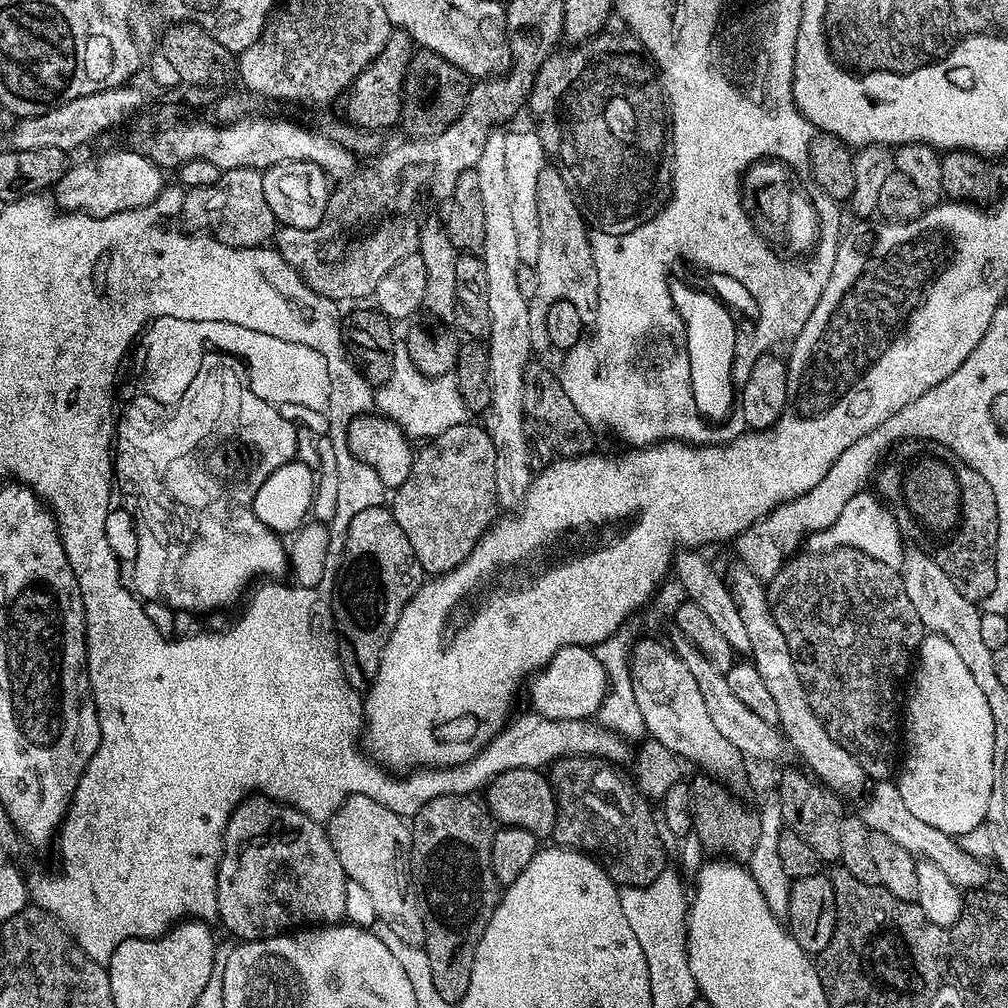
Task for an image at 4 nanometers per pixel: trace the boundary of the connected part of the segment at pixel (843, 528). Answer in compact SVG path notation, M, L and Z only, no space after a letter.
M862 490L857 496L850 498L846 506L842 506L842 514L838 522L834 522L834 526L812 533L807 537L806 545L808 544L807 551L812 554L832 552L836 548L857 548L870 558L896 570L903 565L906 551L906 546L903 546L900 539L902 539L902 533L891 511L882 503L881 497L876 494L871 496L868 490Z

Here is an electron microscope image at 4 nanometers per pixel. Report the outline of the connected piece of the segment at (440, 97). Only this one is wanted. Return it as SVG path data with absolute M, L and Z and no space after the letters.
M427 50L413 51L404 79L399 123L404 124L409 137L436 136L443 128L454 123L464 111L464 102L468 99L469 91L469 77L462 70L458 70L454 62L446 62L446 58Z

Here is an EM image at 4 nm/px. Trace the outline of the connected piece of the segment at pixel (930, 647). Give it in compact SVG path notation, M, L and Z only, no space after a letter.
M925 635L920 642L919 656L920 661L914 664L916 677L912 680L908 701L902 704L902 744L908 747L908 753L902 756L898 787L906 810L910 810L914 818L926 822L926 826L934 826L934 830L942 830L950 837L964 838L960 836L974 831L979 824L981 827L988 818L990 790L994 786L994 714L990 714L990 706L982 695L982 689L978 682L974 682L974 674L970 674L970 669L954 651L954 646L946 642L946 638Z

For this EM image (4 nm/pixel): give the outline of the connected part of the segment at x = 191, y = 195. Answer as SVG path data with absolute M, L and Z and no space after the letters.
M235 168L221 172L214 186L187 189L182 206L183 227L196 234L212 236L218 242L235 248L259 248L267 245L278 231L278 221L274 218L274 210L270 210L270 205L266 202L266 194L262 190L263 177L263 171L258 168Z

